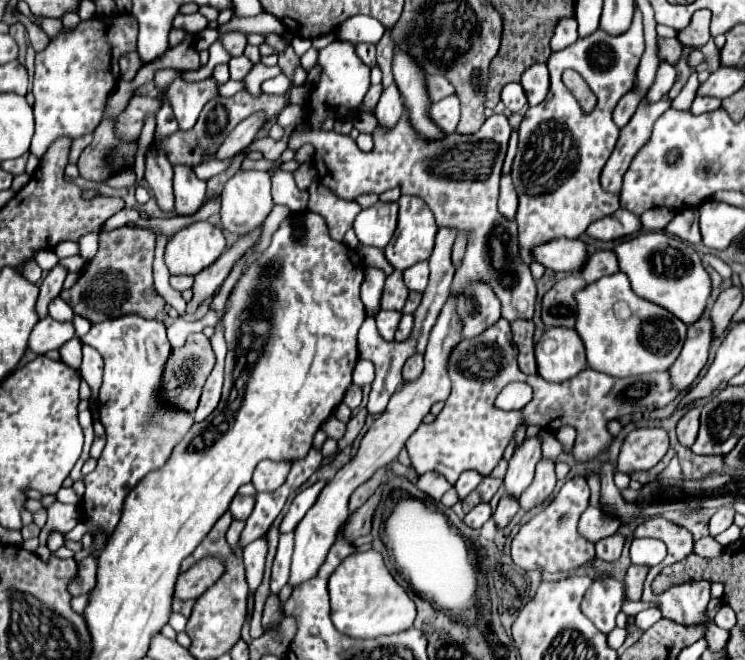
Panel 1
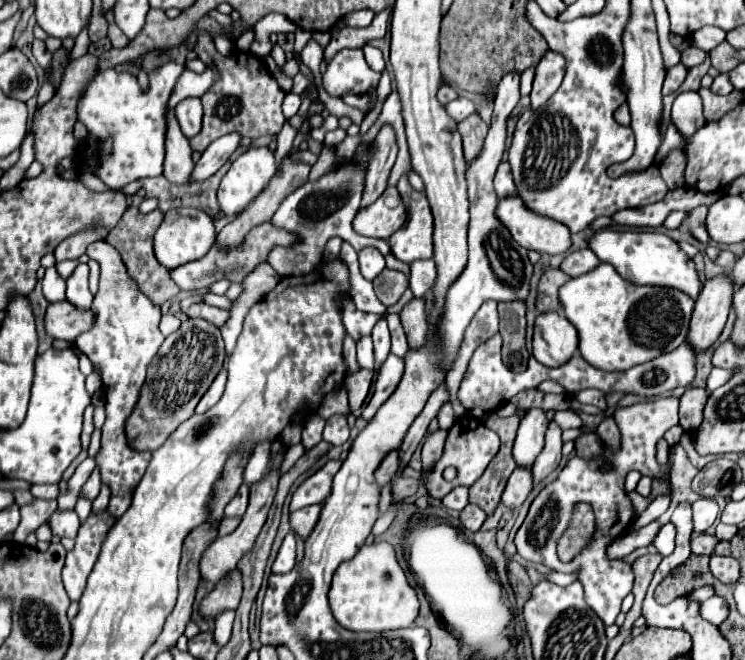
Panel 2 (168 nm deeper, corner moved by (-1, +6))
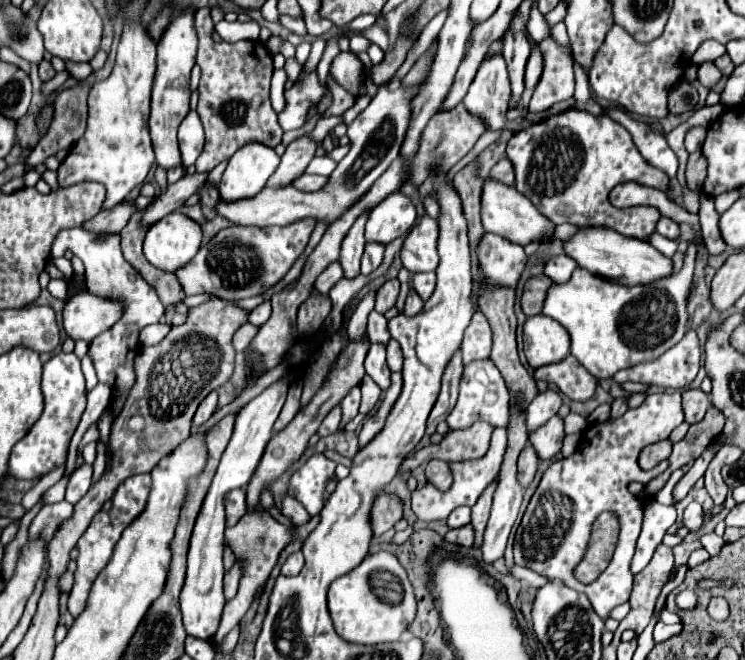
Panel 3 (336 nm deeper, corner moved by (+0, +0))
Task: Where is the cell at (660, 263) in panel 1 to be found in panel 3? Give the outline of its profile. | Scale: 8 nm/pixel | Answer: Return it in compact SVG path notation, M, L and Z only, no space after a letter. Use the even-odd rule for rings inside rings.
M584 227L576 231L568 241L564 241L564 253L570 255L582 269L588 269L594 275L622 285L650 283L672 273L672 261L656 251L652 245L632 237L624 237L606 227Z

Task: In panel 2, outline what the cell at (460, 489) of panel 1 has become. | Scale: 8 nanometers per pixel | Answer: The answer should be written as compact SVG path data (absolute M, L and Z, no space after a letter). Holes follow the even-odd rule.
M459 485L459 487L455 487L451 493L447 493L445 497L443 497L443 501L441 501L447 509L455 509L455 511L461 511L469 501L467 501L467 487L463 487L463 485Z

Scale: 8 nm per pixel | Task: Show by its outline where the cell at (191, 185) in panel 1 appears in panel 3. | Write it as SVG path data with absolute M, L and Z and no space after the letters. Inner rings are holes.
M182 9L178 17L172 19L168 25L168 37L158 41L158 57L156 57L156 75L152 85L152 105L150 105L150 137L156 155L156 163L164 169L180 165L180 149L176 131L182 119L188 115L188 101L190 101L190 71L196 63L194 55L198 49L198 33L194 31L194 9Z

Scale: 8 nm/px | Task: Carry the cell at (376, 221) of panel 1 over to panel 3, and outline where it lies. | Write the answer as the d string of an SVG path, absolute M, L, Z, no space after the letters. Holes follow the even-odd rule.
M392 193L374 211L370 211L366 221L366 241L388 245L402 237L414 225L414 221L414 201L404 193Z

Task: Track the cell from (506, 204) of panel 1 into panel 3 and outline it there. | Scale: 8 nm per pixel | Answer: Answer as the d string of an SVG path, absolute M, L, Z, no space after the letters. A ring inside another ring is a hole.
M504 157L502 161L498 161L498 163L492 167L490 177L492 177L492 179L496 179L496 181L500 181L500 183L514 185L514 167L512 167L510 159L506 159L506 157Z

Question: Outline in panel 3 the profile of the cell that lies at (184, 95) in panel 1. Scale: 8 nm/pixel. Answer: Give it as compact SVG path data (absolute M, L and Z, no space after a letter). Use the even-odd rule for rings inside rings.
M190 111L186 119L182 121L178 129L178 143L180 143L180 155L182 155L182 165L190 167L198 159L204 147L204 131L202 123L196 111Z

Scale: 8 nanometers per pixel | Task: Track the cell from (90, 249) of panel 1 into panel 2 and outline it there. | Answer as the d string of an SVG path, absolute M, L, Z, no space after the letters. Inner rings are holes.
M94 260L88 261L88 266L90 269L89 273L89 289L93 295L95 295L98 291L98 284L99 284L99 276L100 276L100 266Z

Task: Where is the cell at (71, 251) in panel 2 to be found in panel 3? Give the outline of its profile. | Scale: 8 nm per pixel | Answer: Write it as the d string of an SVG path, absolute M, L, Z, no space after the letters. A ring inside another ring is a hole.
M124 201L124 203L118 203L114 209L98 213L94 219L86 221L84 227L96 233L110 233L110 231L120 233L130 221L130 215L134 215L134 211L138 211L136 201Z

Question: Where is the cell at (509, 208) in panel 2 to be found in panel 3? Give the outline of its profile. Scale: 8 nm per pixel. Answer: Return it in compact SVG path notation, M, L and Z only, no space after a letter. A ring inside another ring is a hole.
M490 177L484 179L484 187L482 187L482 225L488 233L502 235L518 245L528 245L534 239L550 237L554 229L554 223L550 223L544 215L540 215L540 211L530 203L530 199L520 195L516 187L498 183Z

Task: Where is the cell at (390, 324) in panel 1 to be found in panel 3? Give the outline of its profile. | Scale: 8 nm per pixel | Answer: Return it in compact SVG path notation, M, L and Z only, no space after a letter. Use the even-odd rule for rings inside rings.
M372 345L366 357L366 373L374 379L374 383L386 391L390 387L390 369L386 365L386 349L382 345Z

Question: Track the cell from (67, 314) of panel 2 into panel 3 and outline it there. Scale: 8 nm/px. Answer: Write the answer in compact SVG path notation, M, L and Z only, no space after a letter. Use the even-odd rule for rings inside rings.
M86 291L68 299L64 307L64 329L68 337L72 337L74 341L82 339L90 343L96 335L100 335L102 331L108 331L120 317L122 317L122 299L106 299Z

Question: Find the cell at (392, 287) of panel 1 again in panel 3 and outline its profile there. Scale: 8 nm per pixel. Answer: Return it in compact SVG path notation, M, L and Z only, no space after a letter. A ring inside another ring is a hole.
M398 279L386 281L386 283L378 289L376 307L374 307L374 309L376 309L378 313L386 313L390 307L394 307L396 297L398 297L398 291L400 291L400 281L398 281Z

